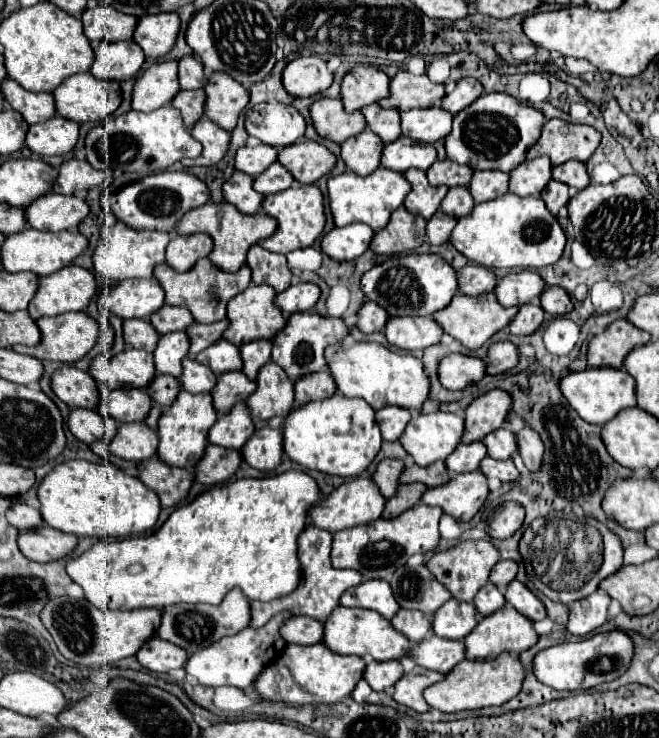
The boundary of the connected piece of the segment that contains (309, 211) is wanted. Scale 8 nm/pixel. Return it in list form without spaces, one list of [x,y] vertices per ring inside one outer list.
[[[296,185],[296,187],[290,187],[286,191],[282,191],[282,193],[266,195],[262,209],[264,209],[266,215],[270,215],[278,221],[278,231],[270,239],[260,241],[260,245],[264,249],[274,251],[274,253],[286,255],[290,251],[310,247],[322,235],[324,225],[326,225],[324,195],[316,185]]]

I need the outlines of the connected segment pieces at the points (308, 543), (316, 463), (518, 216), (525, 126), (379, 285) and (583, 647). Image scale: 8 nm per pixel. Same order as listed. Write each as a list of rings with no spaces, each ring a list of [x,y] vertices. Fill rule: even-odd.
[[[308,525],[304,529],[304,533],[300,535],[300,563],[302,563],[302,579],[300,585],[294,593],[288,593],[284,597],[278,597],[274,601],[262,603],[262,601],[252,601],[252,627],[262,627],[270,621],[270,617],[274,617],[274,613],[280,611],[292,611],[294,615],[306,615],[312,617],[316,621],[326,621],[326,617],[332,613],[332,609],[338,605],[340,595],[354,585],[362,583],[362,575],[354,569],[334,569],[330,563],[330,545],[332,545],[332,533],[318,529],[314,525]]]
[[[336,393],[334,397],[306,403],[286,417],[284,453],[306,469],[340,477],[358,477],[378,455],[380,443],[382,437],[374,419],[374,409],[360,399],[348,399]]]
[[[508,193],[494,201],[478,203],[470,217],[458,219],[452,231],[452,245],[470,261],[482,267],[524,267],[538,269],[562,257],[566,235],[556,217],[550,215],[540,197],[518,197]]]
[[[484,93],[474,105],[454,117],[452,133],[446,137],[446,153],[454,163],[470,165],[472,169],[498,169],[510,173],[526,161],[528,149],[540,139],[544,125],[542,111],[528,103],[520,103],[506,93]]]
[[[432,253],[394,255],[364,273],[362,291],[370,301],[382,305],[390,317],[434,315],[436,311],[448,307],[454,295],[458,293],[458,275],[450,263]]]
[[[608,631],[596,633],[580,643],[562,643],[550,649],[540,651],[534,657],[534,673],[538,681],[552,689],[560,691],[588,691],[596,685],[616,681],[632,663],[634,659],[634,641],[624,631]]]

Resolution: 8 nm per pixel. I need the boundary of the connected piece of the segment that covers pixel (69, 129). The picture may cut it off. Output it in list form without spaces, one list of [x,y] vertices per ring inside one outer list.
[[[54,117],[28,129],[26,145],[38,155],[66,155],[78,143],[78,123]]]

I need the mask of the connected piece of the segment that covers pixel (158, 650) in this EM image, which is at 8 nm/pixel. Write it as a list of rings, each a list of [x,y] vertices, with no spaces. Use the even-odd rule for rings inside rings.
[[[150,639],[136,655],[136,659],[140,661],[142,667],[156,671],[156,673],[166,673],[170,669],[180,669],[186,665],[188,661],[188,653],[186,649],[172,645],[168,641],[162,639]]]

